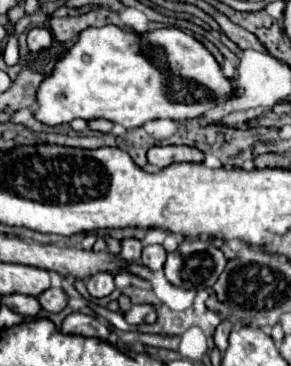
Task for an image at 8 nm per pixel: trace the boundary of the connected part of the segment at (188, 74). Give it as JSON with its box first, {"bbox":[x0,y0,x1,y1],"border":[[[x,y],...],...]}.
{"bbox":[36,26,234,128],"border":[[[102,26],[84,30],[70,52],[56,62],[52,76],[40,84],[36,118],[50,126],[74,118],[106,118],[124,128],[140,128],[156,118],[192,120],[204,116],[218,104],[218,98],[220,102],[234,98],[234,90],[234,82],[224,76],[206,46],[178,28],[136,34],[118,26]]]}

